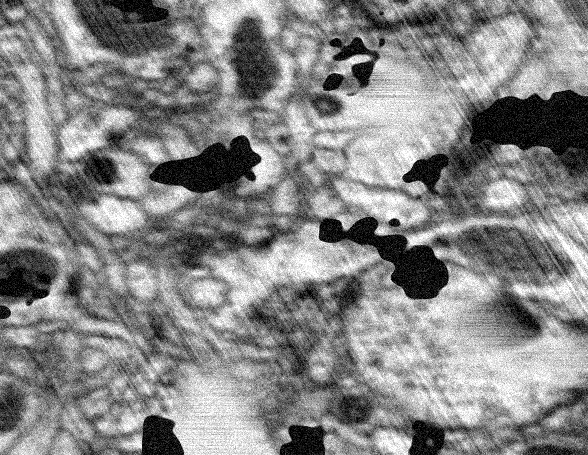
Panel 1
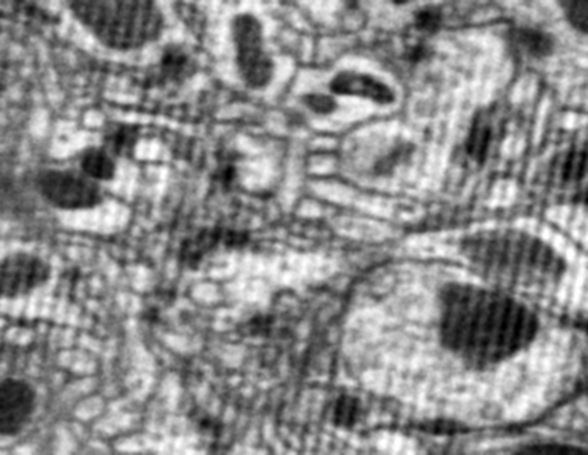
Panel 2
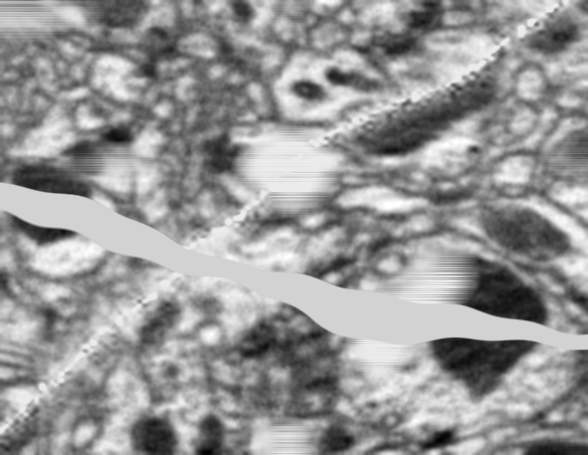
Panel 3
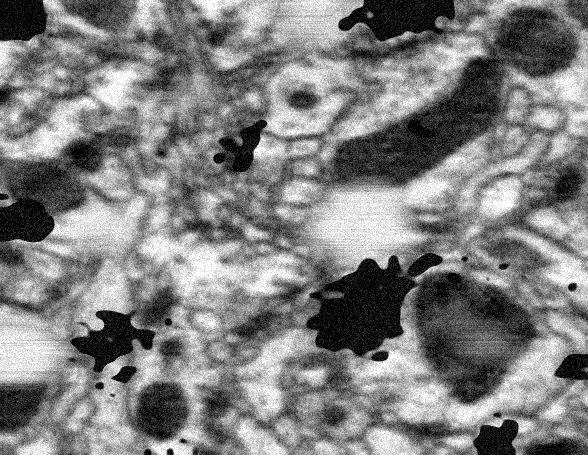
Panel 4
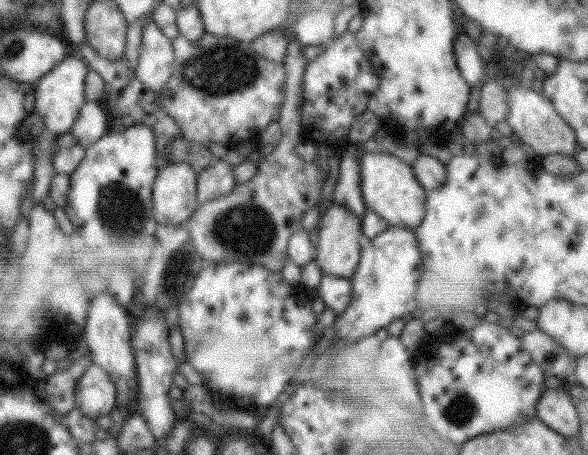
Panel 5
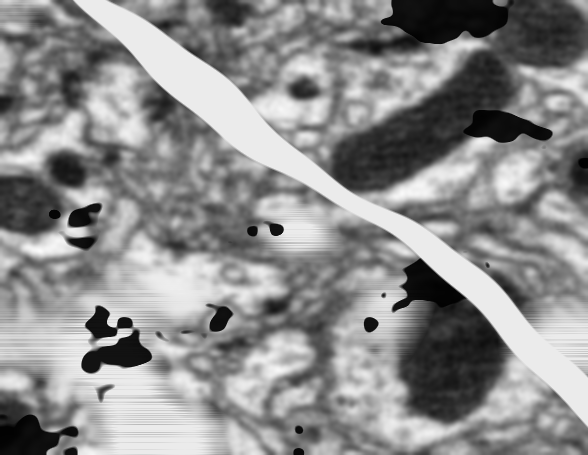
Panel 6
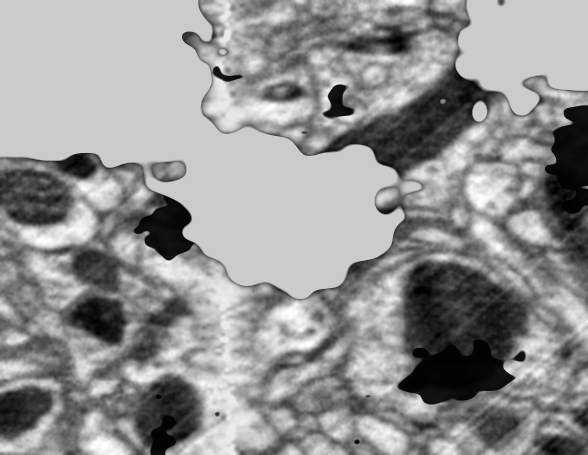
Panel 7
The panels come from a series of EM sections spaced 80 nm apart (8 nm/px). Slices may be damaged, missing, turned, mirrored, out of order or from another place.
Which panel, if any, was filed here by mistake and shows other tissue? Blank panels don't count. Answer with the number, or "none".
5

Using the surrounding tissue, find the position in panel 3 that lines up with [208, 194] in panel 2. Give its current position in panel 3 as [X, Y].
[204, 190]

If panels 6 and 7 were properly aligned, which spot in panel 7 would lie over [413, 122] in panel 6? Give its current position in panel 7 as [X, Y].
[404, 121]

